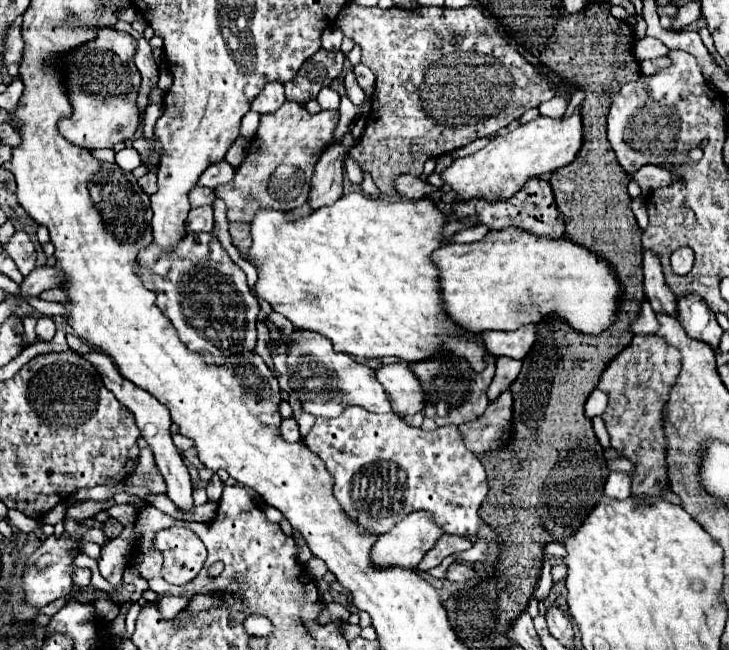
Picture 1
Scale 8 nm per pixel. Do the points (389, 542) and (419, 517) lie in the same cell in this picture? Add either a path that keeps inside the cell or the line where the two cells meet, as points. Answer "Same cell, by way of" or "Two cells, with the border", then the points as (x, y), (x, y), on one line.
Same cell, by way of (408, 534)

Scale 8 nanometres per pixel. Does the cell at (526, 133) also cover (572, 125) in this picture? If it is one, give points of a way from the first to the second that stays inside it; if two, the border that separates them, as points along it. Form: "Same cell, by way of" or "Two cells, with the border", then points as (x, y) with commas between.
Same cell, by way of (550, 134)

